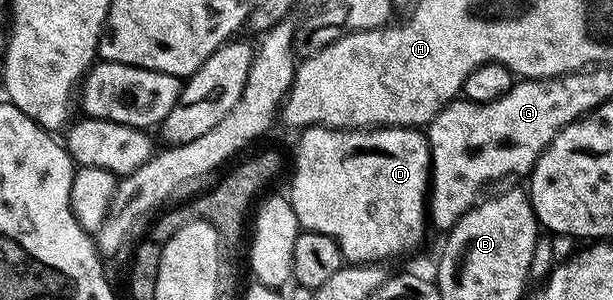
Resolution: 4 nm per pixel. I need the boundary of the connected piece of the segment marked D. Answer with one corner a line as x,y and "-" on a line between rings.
307,126
301,131
298,151
294,154
294,179
290,182
288,197
296,212
296,220
302,230
320,232
332,236
340,248
343,259
350,264
378,264
382,258
394,258
406,254
422,242
428,231
428,191
430,188
430,144
421,129
412,126
379,126
364,130
333,130
330,126

